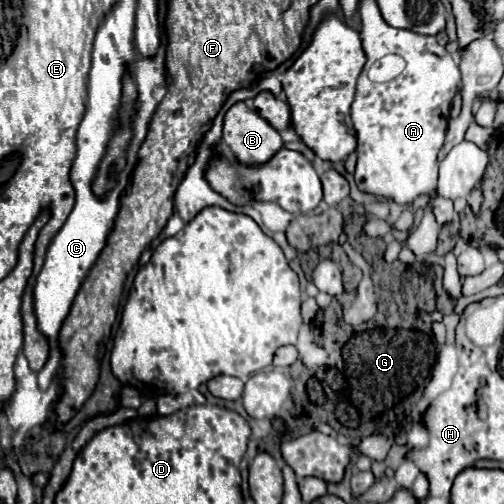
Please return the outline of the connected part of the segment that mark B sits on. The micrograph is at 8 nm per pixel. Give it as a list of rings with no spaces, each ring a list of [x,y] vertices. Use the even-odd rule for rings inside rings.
[[[246,103],[232,105],[224,115],[222,141],[240,163],[266,163],[280,147],[280,133]]]

